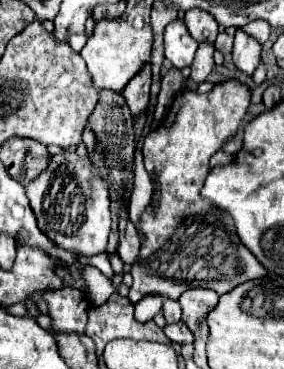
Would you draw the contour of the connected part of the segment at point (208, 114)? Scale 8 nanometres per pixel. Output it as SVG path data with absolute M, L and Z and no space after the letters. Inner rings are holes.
M236 81L218 83L206 95L182 91L176 95L160 127L144 139L144 167L150 179L156 179L156 183L160 181L160 189L158 197L148 203L140 217L142 245L130 271L134 277L128 293L132 305L146 295L160 295L176 301L188 289L210 287L224 295L240 283L268 275L260 261L240 241L234 219L210 211L214 205L200 197L200 189L210 171L210 157L238 133L248 105L250 91ZM190 215L198 219L186 225Z

